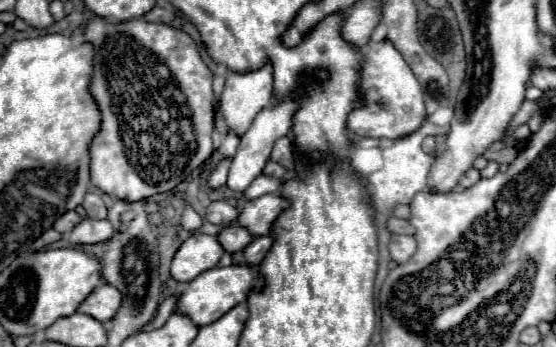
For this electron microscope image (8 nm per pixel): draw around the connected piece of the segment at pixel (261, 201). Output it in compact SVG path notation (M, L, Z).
M265 194L255 200L247 200L241 214L239 214L239 226L247 228L251 236L265 236L271 232L271 226L275 218L287 208L287 200L279 194Z

